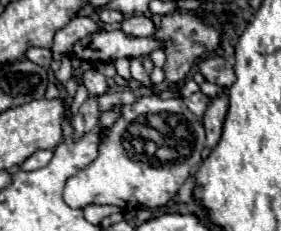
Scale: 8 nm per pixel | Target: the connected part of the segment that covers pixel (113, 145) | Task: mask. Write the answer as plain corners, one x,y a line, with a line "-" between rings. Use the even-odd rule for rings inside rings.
194,92
188,98
176,100
168,98
162,100
158,96
138,96
138,100
130,106
122,106
120,118
110,128
100,128
100,148
98,148
98,158
80,170
80,174
74,174
68,178
66,188
64,188
64,202
72,208
84,208
90,202
96,204
114,204
122,208
124,212
136,210
136,208
160,208
164,206
184,184
184,180
194,174
196,166
202,160
204,152
204,126
202,126
202,116
204,110
208,108
210,98
204,96
202,92

